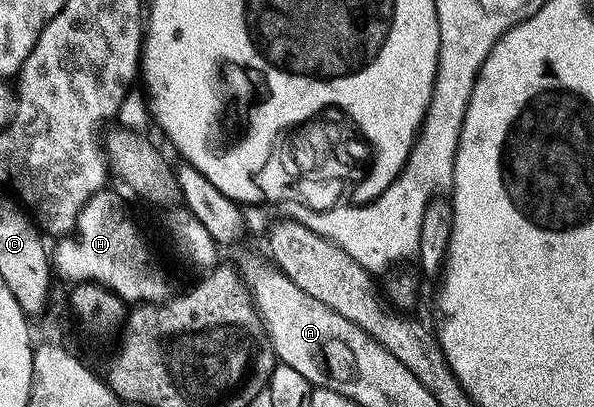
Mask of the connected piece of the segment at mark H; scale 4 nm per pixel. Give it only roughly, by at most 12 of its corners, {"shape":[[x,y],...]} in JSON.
{"shape":[[112,188],[51,249],[69,283],[160,303],[169,277]]}

